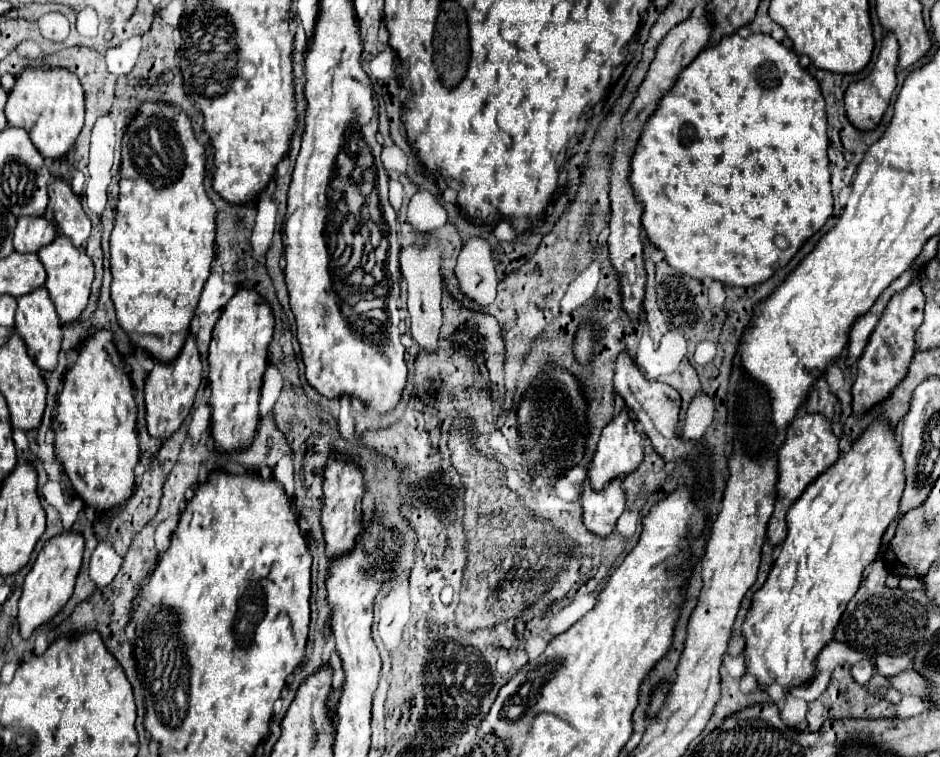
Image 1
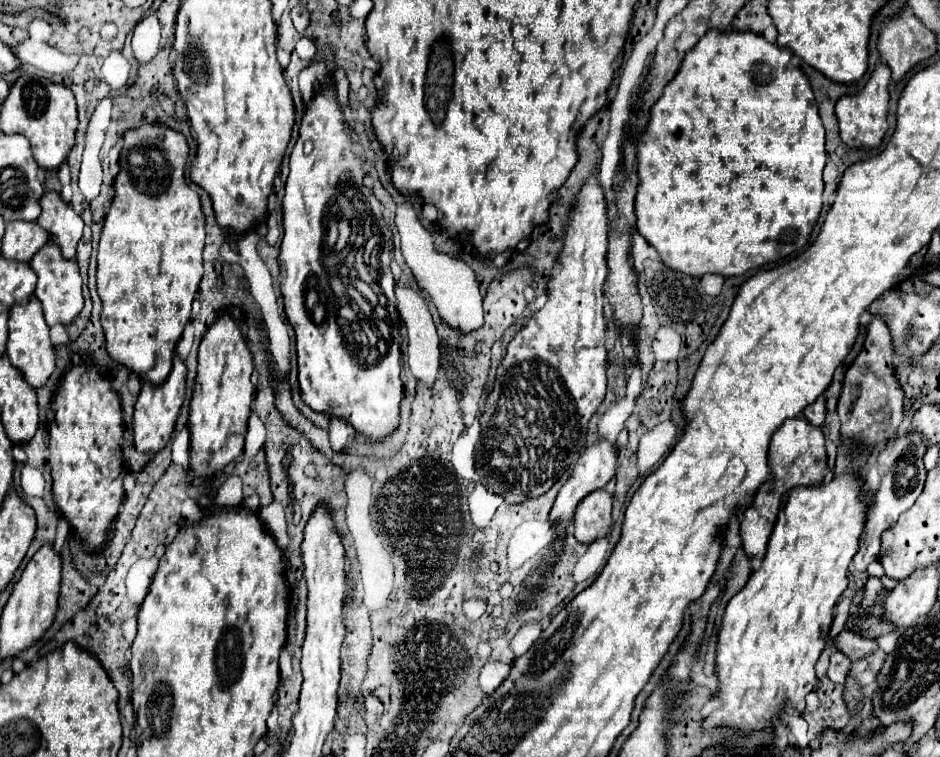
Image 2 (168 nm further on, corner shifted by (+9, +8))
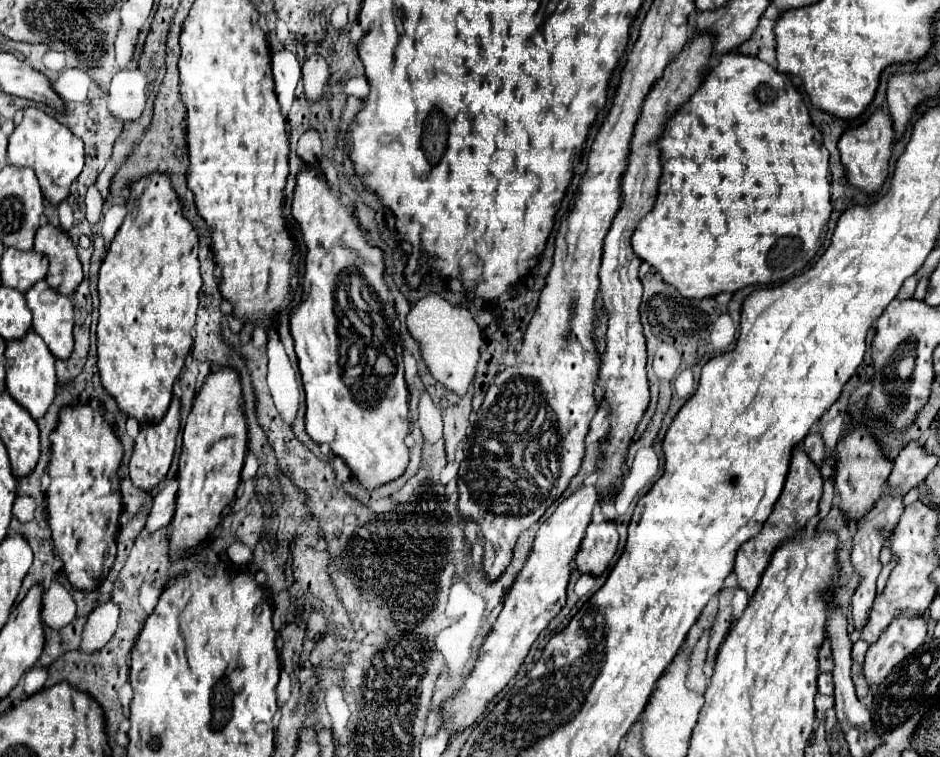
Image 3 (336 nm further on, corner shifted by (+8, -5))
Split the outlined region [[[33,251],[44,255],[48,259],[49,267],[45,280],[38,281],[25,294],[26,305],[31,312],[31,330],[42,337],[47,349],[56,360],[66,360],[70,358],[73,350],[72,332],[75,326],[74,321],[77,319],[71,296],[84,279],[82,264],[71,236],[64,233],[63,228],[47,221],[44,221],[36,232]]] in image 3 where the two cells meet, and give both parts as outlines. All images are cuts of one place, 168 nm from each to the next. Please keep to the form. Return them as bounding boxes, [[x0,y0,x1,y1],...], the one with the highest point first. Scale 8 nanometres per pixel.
[[33,221,84,296],[25,280,77,360]]

